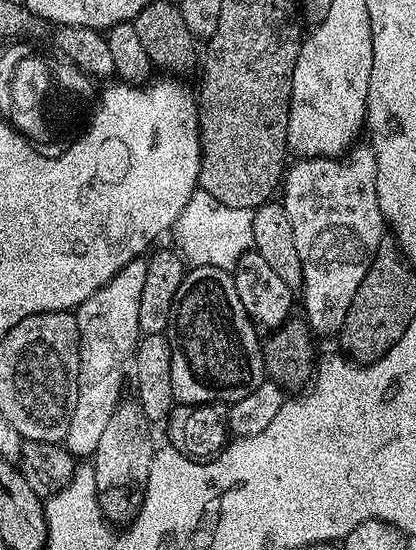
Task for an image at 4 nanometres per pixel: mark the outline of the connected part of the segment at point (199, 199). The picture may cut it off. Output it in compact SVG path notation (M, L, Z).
M198 188L173 224L175 247L191 267L210 265L231 271L254 246L254 213L253 209L226 206L204 189Z

